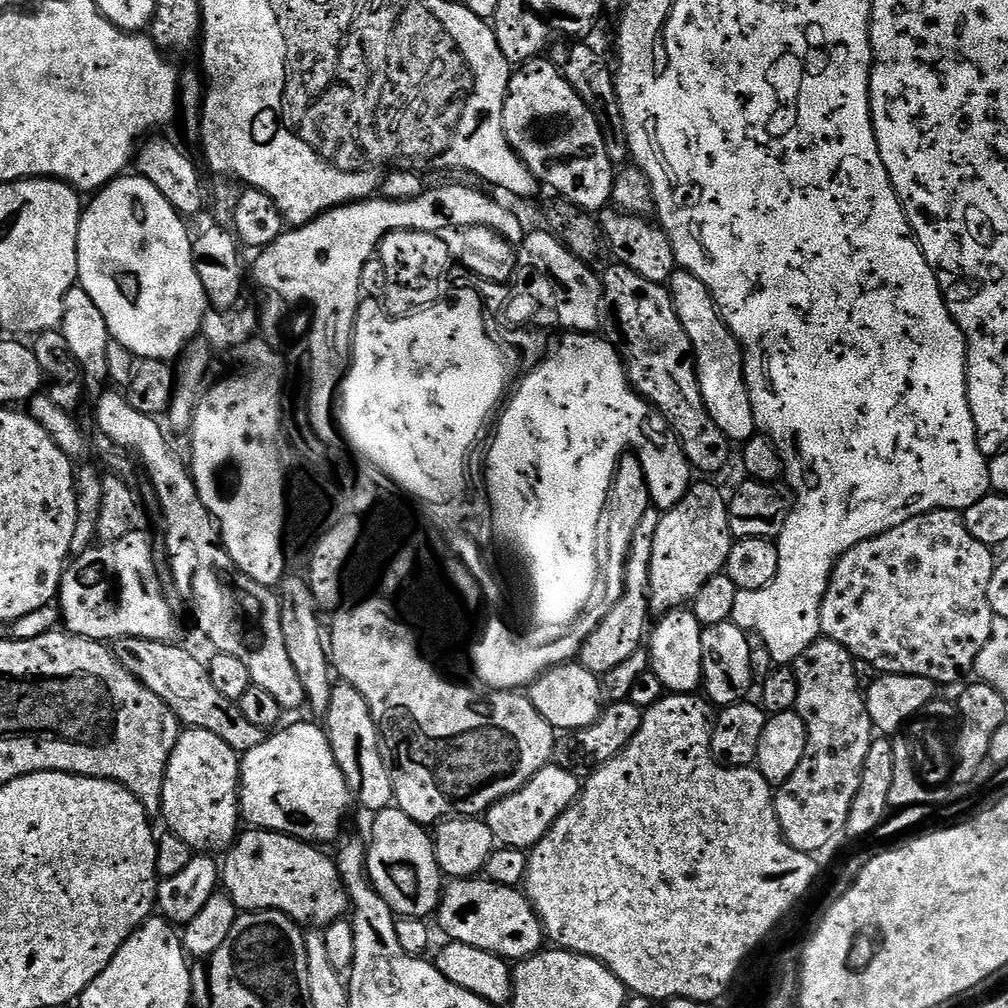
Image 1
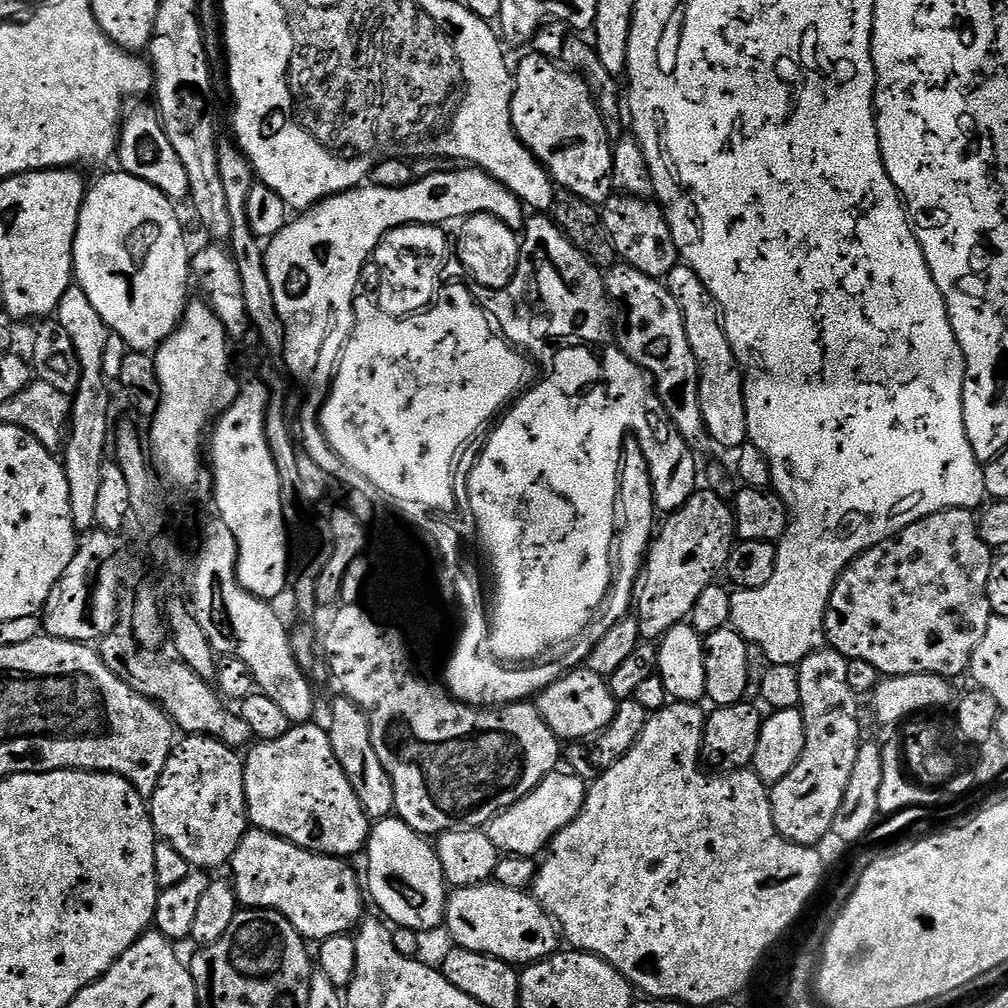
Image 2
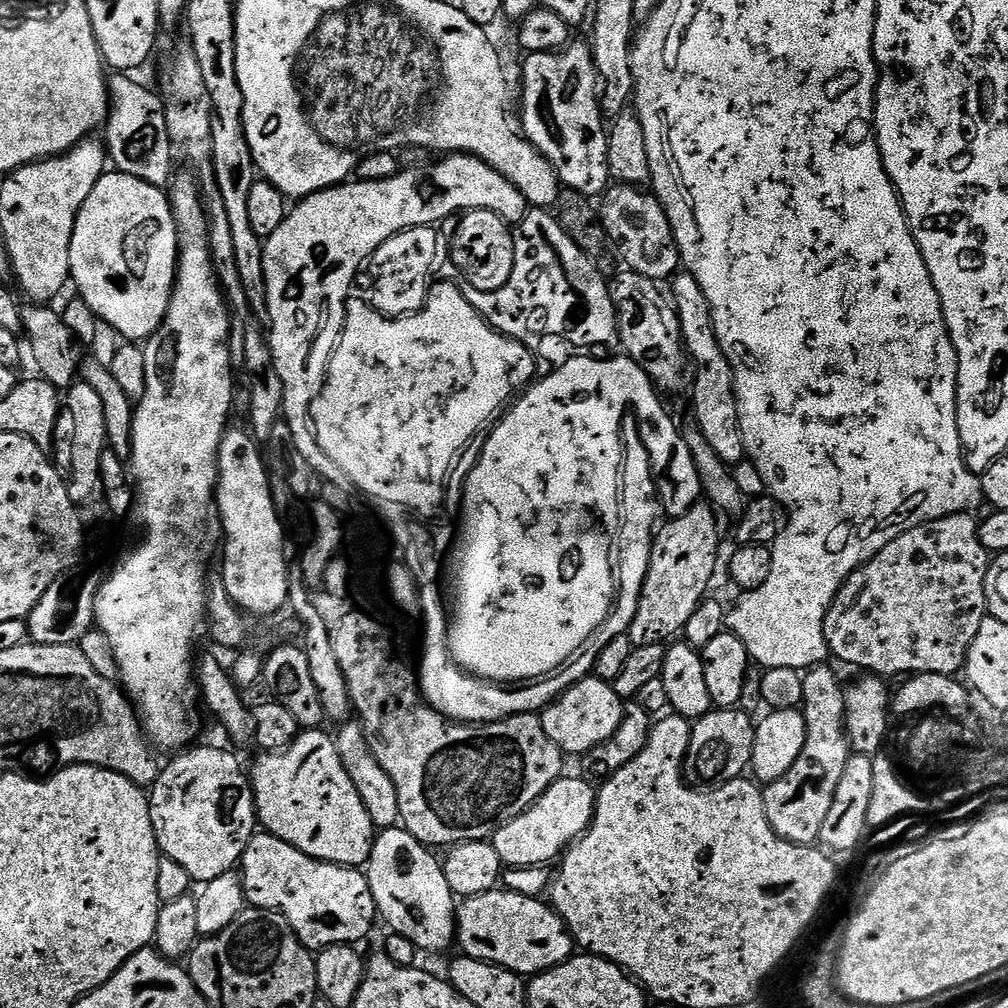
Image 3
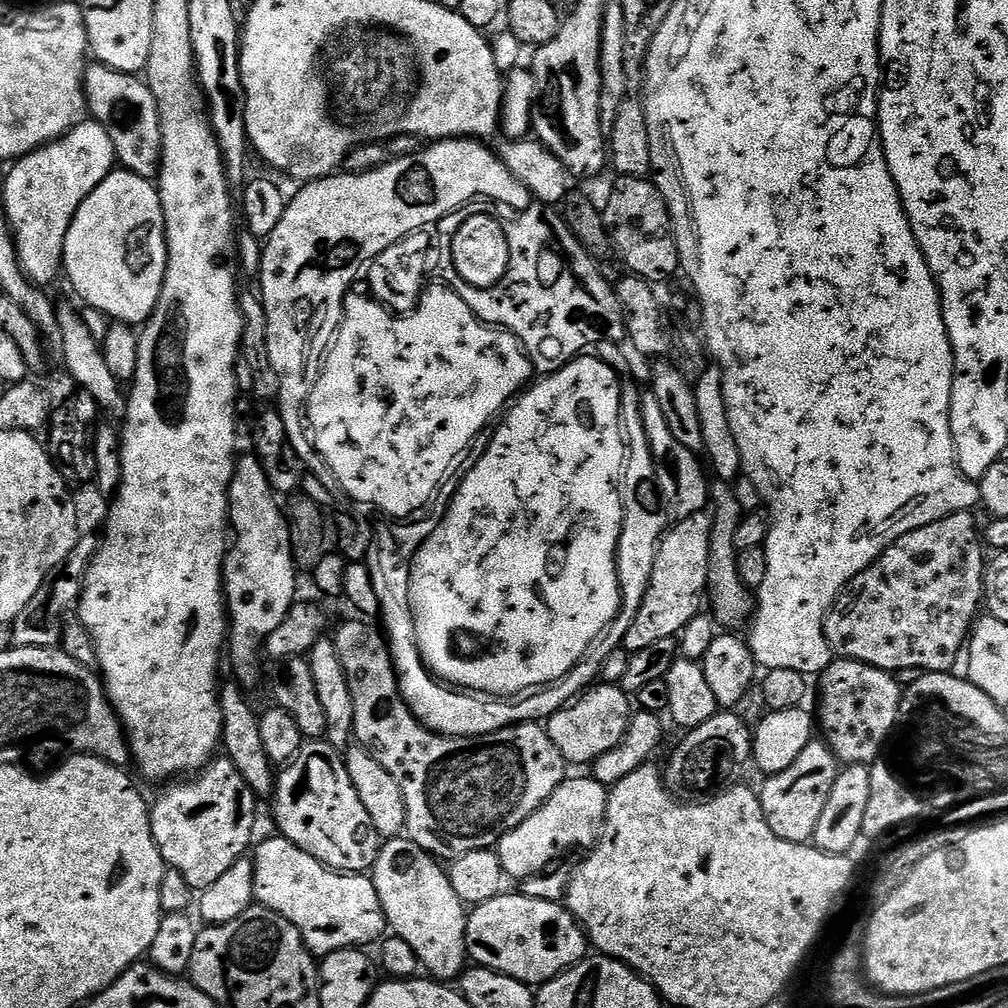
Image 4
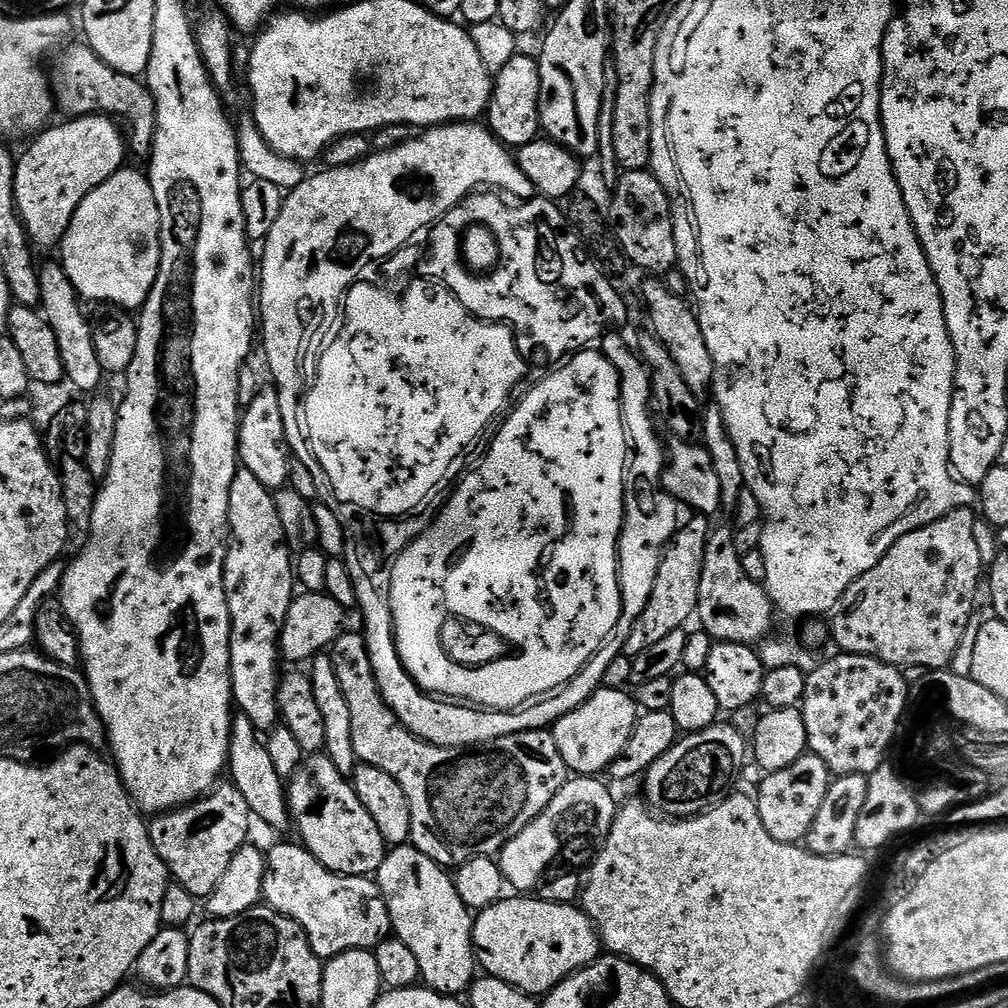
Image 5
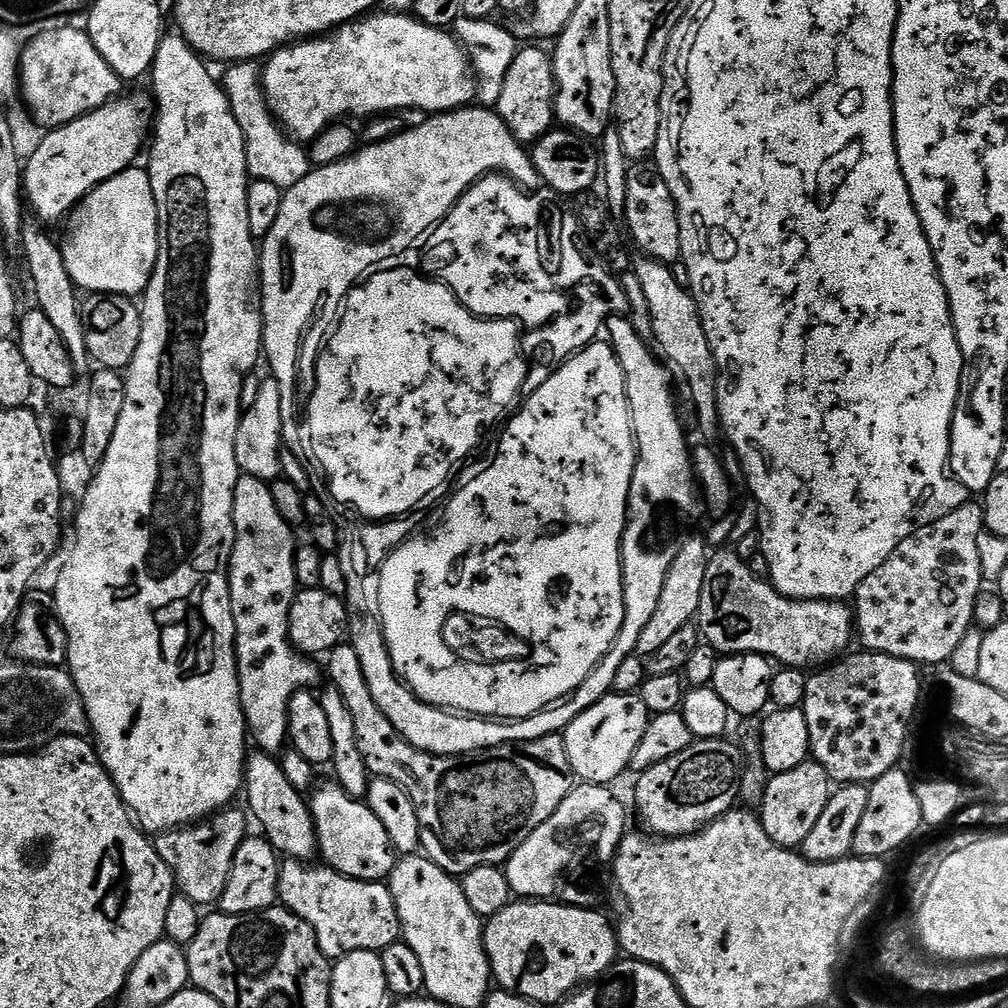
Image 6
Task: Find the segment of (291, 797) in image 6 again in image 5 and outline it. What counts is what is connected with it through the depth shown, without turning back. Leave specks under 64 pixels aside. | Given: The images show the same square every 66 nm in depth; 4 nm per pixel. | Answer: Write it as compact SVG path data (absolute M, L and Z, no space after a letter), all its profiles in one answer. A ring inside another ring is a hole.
M243 714L237 715L232 721L232 750L229 753L231 783L246 798L252 808L252 815L257 821L269 824L272 828L284 832L293 823L291 812L288 811L286 780L274 770L274 761L270 758L267 743L258 735L256 728Z

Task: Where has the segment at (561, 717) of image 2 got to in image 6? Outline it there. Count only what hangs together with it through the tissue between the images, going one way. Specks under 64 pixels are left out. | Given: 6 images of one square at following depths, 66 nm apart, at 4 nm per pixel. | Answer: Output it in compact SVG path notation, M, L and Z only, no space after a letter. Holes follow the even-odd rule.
M609 694L603 696L598 703L590 706L582 714L575 716L573 720L567 721L568 729L562 732L566 754L570 758L570 766L573 773L583 783L611 785L611 780L616 780L625 771L629 771L632 763L634 750L638 750L638 742L642 742L642 734L646 734L646 726L650 719L650 713L646 710L646 702L642 702L639 695L616 696Z

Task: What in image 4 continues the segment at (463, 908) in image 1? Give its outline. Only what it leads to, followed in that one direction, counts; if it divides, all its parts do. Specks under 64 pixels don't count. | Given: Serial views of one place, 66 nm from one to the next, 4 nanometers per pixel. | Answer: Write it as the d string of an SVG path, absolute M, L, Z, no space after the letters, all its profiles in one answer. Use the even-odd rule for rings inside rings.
M523 894L515 895L499 896L485 904L475 905L468 912L468 954L479 967L501 972L510 978L518 978L518 982L529 986L539 986L556 976L561 976L567 968L573 968L589 955L590 941L563 903L542 902L538 898L530 898Z

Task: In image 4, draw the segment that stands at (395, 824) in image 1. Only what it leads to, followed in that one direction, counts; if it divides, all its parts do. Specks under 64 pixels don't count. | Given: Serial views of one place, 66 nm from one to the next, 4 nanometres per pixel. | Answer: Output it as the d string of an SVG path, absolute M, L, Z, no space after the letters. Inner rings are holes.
M392 838L381 847L380 857L376 859L376 864L371 870L370 879L378 890L387 927L398 938L402 938L402 942L408 943L414 954L418 954L425 973L431 974L437 981L452 982L463 973L466 961L469 959L466 942L468 912L465 904L458 898L458 894L454 894L454 886L450 886L447 871L440 867L442 864L437 857L422 850L412 840Z

